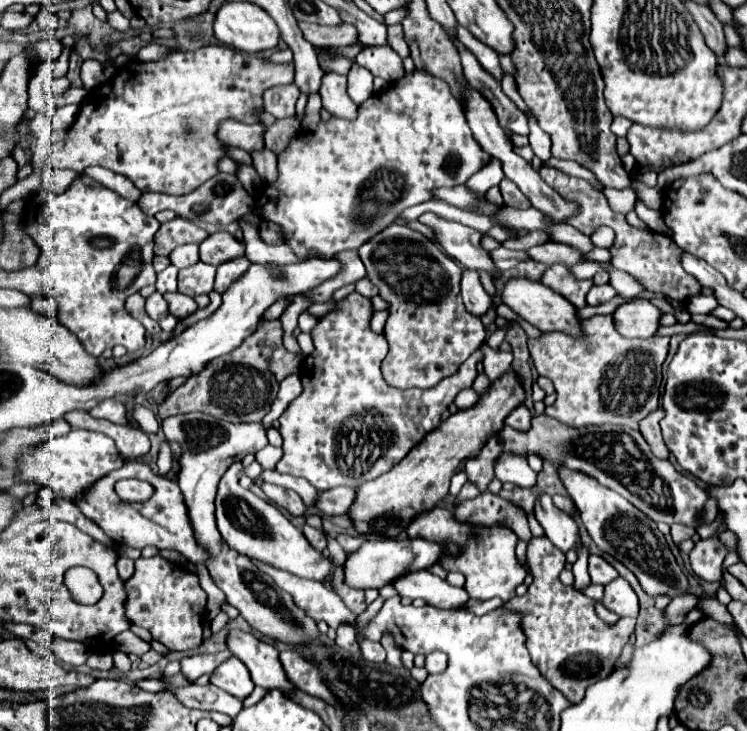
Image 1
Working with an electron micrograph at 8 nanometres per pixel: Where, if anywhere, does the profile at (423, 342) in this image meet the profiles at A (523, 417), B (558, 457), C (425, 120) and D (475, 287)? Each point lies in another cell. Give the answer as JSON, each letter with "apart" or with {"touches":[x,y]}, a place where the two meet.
{"A":"apart","B":"apart","C":{"touches":[377,233]},"D":{"touches":[462,298]}}

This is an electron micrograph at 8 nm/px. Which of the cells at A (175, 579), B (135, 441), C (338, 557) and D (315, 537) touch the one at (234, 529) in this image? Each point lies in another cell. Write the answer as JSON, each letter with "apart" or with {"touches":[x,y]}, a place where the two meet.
{"A":"apart","B":"apart","C":{"touches":[333,562]},"D":{"touches":[309,541]}}

